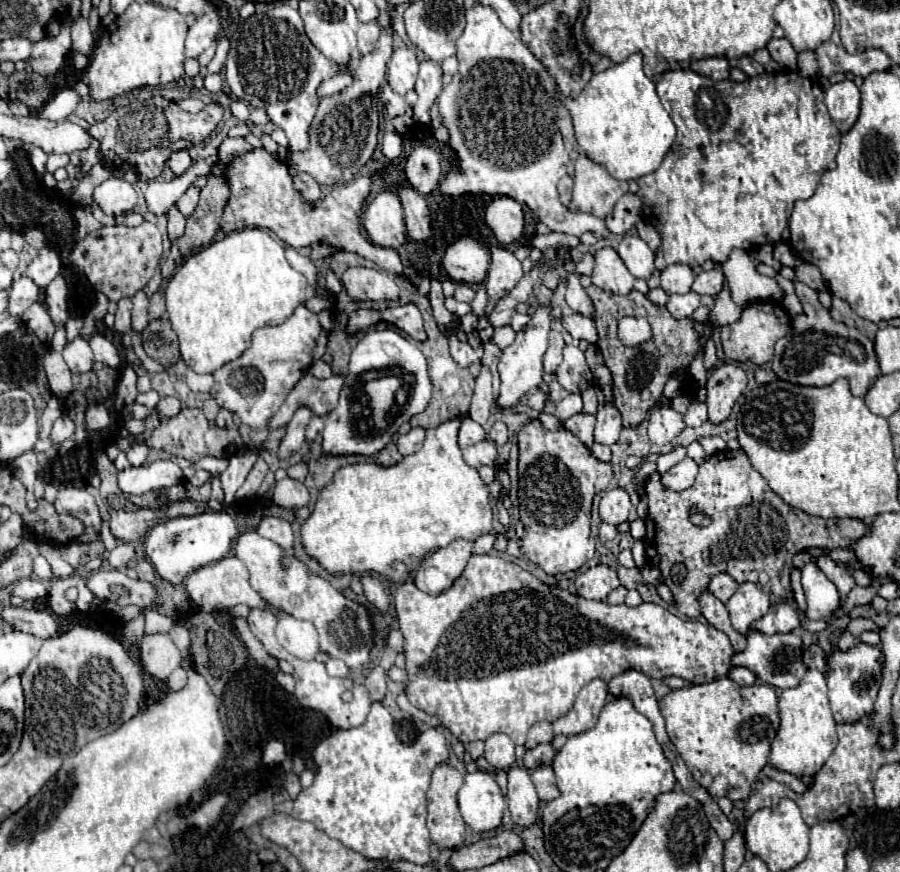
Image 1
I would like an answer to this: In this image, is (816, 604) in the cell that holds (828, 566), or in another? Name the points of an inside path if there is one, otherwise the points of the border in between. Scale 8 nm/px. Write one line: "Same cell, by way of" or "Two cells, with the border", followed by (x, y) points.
Two cells, with the border (816, 562), (826, 577), (836, 585), (840, 595), (840, 608)

